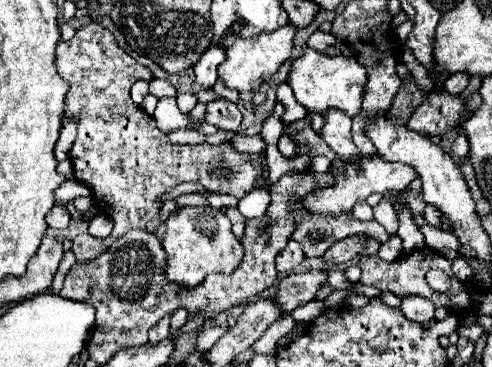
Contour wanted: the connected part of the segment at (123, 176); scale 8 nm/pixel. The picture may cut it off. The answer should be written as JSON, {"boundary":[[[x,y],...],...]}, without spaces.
{"boundary":[[[98,23],[84,25],[76,31],[76,35],[66,41],[58,43],[56,49],[56,65],[62,79],[70,83],[68,101],[66,101],[66,115],[76,121],[78,125],[78,137],[70,149],[70,161],[74,167],[74,175],[80,183],[86,183],[92,187],[92,201],[114,221],[112,235],[108,239],[92,237],[88,232],[79,234],[73,240],[72,251],[76,255],[78,263],[86,263],[96,259],[108,245],[112,245],[114,239],[122,237],[130,229],[148,229],[150,233],[160,235],[164,229],[164,223],[160,219],[162,201],[160,197],[184,181],[194,181],[204,185],[206,189],[214,193],[230,193],[238,199],[242,199],[248,191],[252,191],[256,179],[260,177],[260,155],[242,155],[232,149],[230,143],[224,145],[174,145],[168,135],[164,135],[158,127],[154,117],[144,113],[142,107],[134,105],[130,99],[130,87],[138,79],[152,79],[152,71],[144,65],[140,65],[136,59],[132,59],[128,53],[124,53],[114,35],[104,29]]]}

